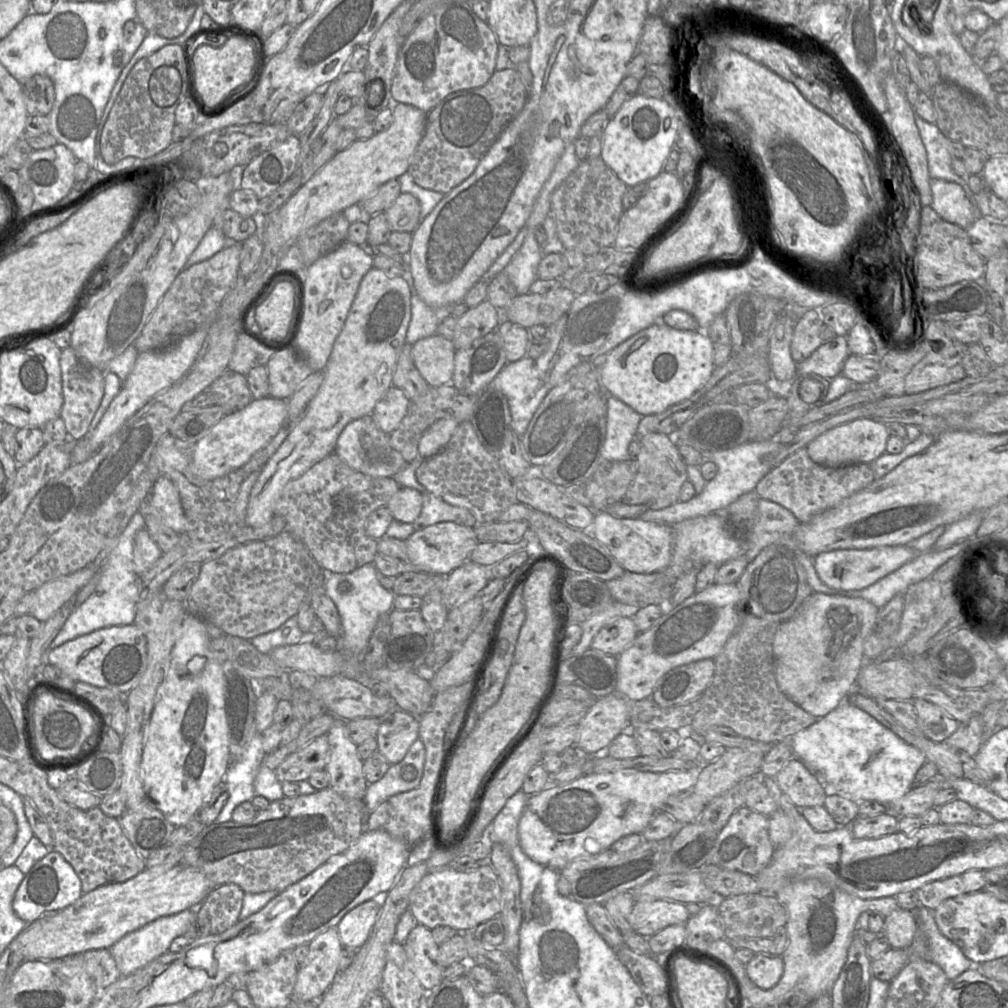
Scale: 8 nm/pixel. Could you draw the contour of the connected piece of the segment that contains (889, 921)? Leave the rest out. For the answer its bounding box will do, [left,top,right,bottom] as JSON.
[882,908,918,949]

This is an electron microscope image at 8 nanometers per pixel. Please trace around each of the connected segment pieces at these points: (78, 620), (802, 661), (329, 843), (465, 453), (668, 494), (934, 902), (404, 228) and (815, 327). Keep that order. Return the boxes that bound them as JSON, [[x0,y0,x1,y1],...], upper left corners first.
[[50,512,144,648],[773,593,878,719],[180,788,365,893],[416,421,517,523],[622,433,687,510],[918,870,984,909],[384,192,421,233],[790,308,823,363]]

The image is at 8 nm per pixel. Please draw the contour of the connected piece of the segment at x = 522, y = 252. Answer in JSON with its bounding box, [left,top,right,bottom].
[502,229,542,295]

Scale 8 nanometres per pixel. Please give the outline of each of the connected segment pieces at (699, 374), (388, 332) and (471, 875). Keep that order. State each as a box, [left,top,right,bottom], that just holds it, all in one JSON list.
[[594,323,714,415],[246,267,411,528],[409,864,501,932]]

